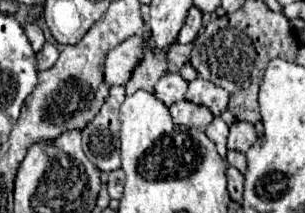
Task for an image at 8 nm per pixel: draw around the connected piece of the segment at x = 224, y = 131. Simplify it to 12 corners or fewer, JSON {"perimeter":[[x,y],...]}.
{"perimeter":[[216,117],[204,131],[226,157],[228,125]]}

